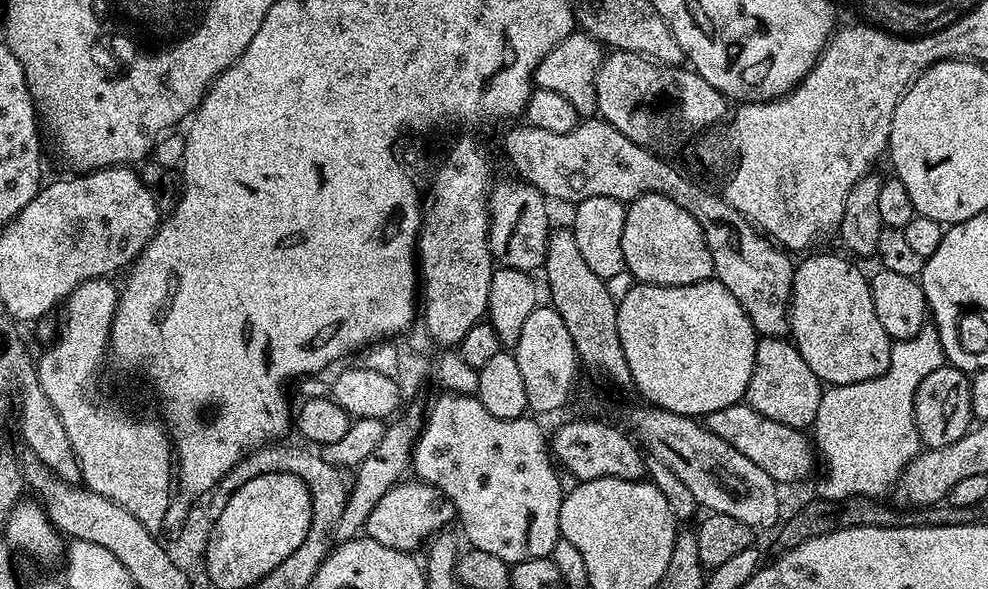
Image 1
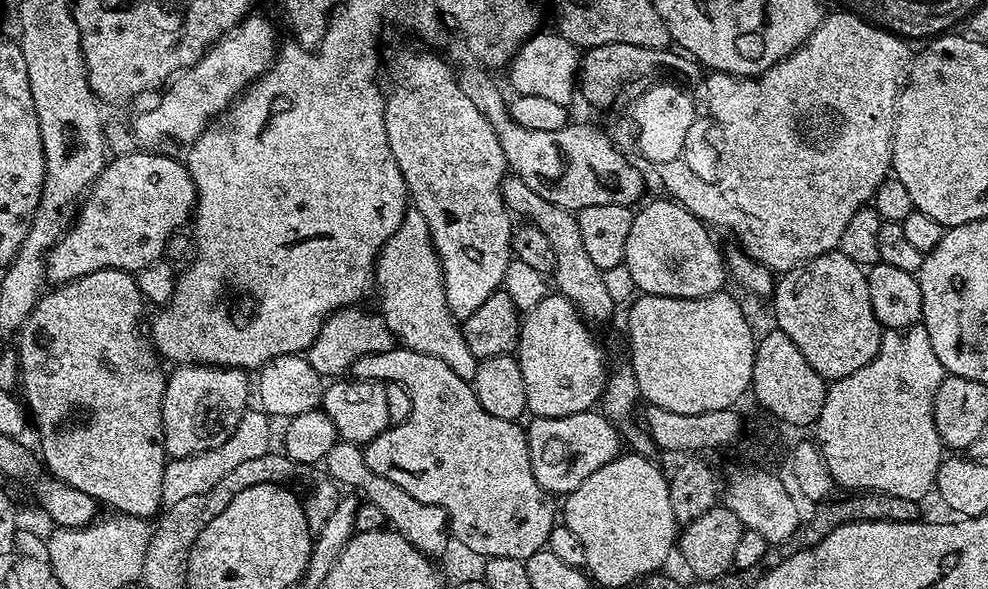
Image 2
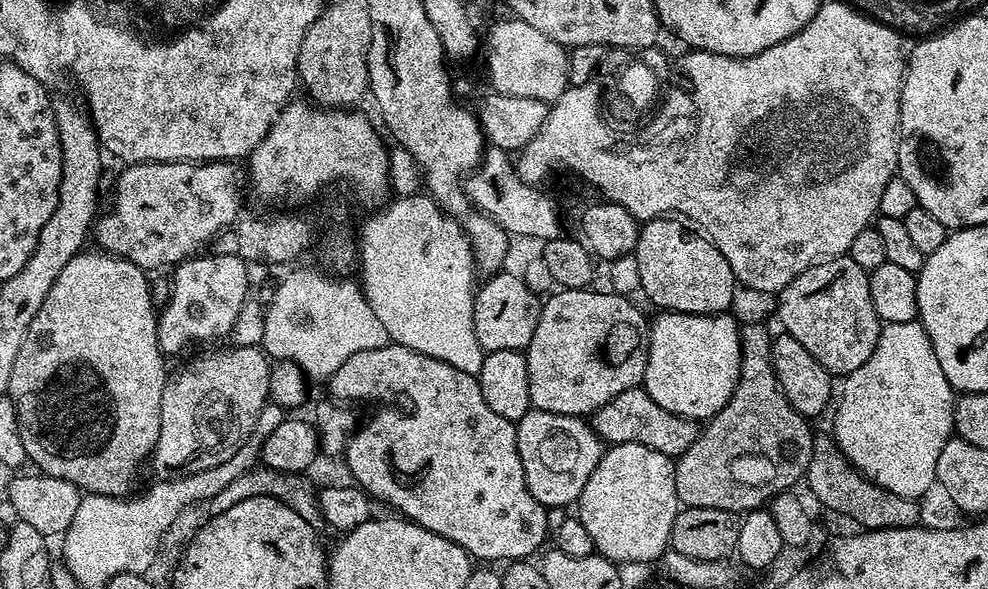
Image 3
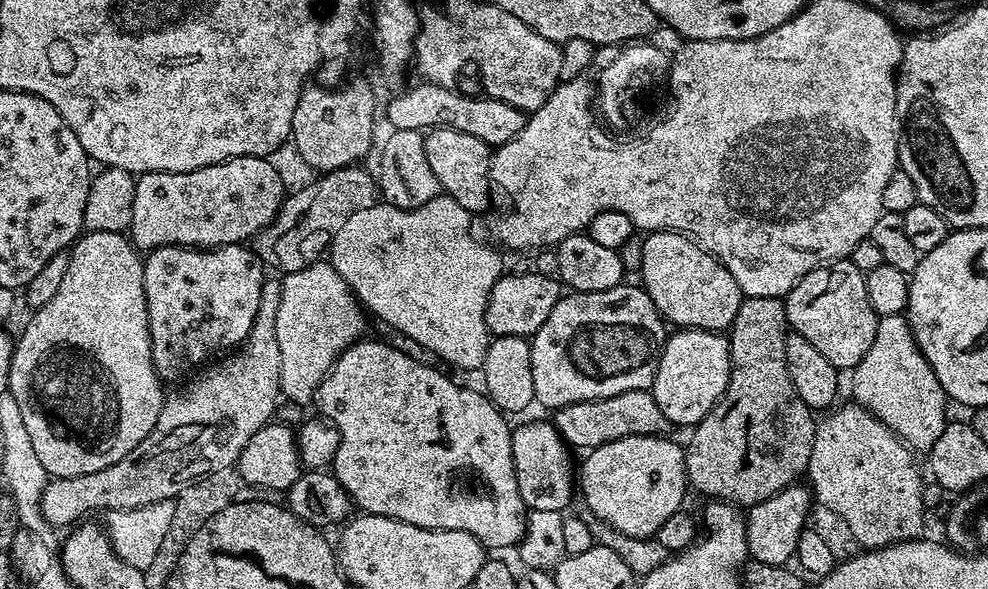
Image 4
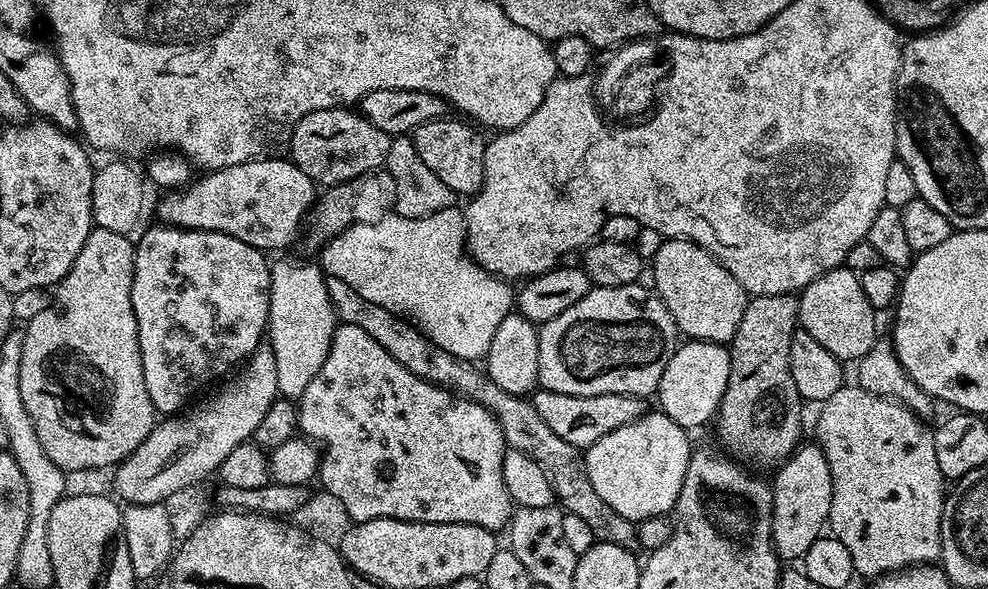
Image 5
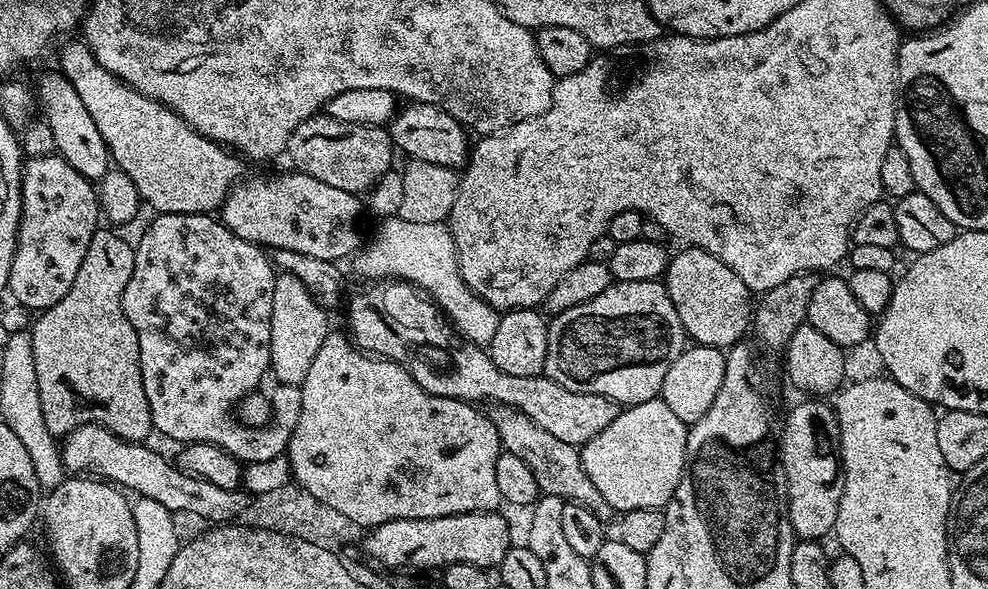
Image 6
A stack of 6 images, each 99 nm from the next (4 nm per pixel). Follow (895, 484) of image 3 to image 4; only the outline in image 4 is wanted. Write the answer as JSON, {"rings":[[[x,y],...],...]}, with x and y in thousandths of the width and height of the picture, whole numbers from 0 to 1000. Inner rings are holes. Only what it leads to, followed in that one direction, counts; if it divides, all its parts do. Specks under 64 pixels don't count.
{"rings":[[[897,535],[888,542],[885,582],[860,638],[861,674],[865,684],[885,701],[908,740],[915,744],[924,766],[942,766],[960,718],[957,693],[962,683],[929,587],[916,535]]]}

